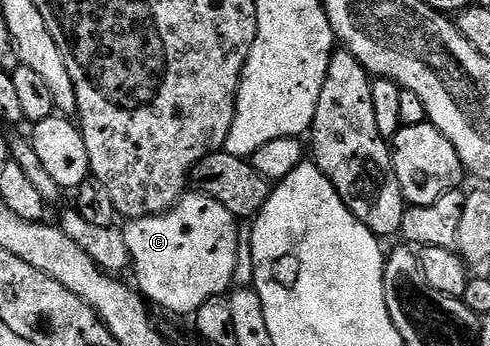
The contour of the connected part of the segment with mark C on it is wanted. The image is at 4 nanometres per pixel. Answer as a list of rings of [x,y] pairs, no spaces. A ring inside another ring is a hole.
[[[188,202],[179,204],[164,214],[129,219],[125,223],[126,226],[121,227],[121,232],[124,236],[124,244],[128,244],[132,274],[138,277],[136,286],[142,297],[153,303],[155,307],[163,306],[174,314],[193,316],[200,308],[200,304],[204,304],[204,300],[221,298],[227,293],[226,289],[231,289],[233,269],[236,268],[237,262],[240,222],[233,216],[198,218],[197,204]]]

